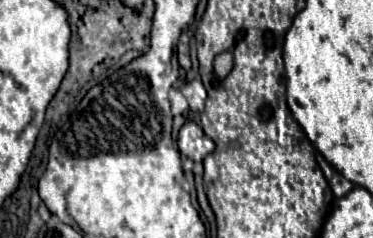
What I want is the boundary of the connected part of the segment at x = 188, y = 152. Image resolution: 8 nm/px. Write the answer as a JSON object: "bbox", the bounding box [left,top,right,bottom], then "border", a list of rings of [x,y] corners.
{"bbox":[177,121,215,161],"border":[[[187,121],[181,127],[179,137],[177,137],[177,147],[179,147],[181,155],[185,155],[191,161],[203,161],[205,155],[215,151],[213,141],[209,137],[205,137],[203,129],[193,121]]]}

